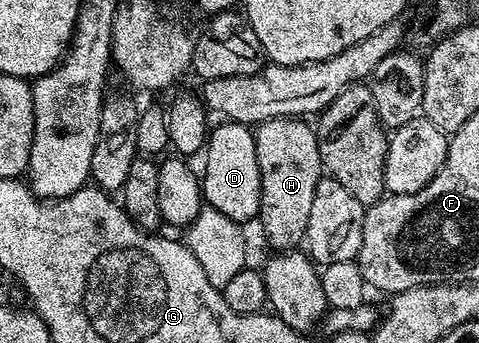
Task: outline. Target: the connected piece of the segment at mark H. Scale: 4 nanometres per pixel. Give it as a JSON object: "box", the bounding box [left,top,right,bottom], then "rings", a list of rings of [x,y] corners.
{"box":[255,117,322,251],"rings":[[[275,117],[255,126],[256,154],[260,172],[258,224],[276,251],[292,251],[308,236],[310,206],[322,176],[316,130],[299,117]]]}

